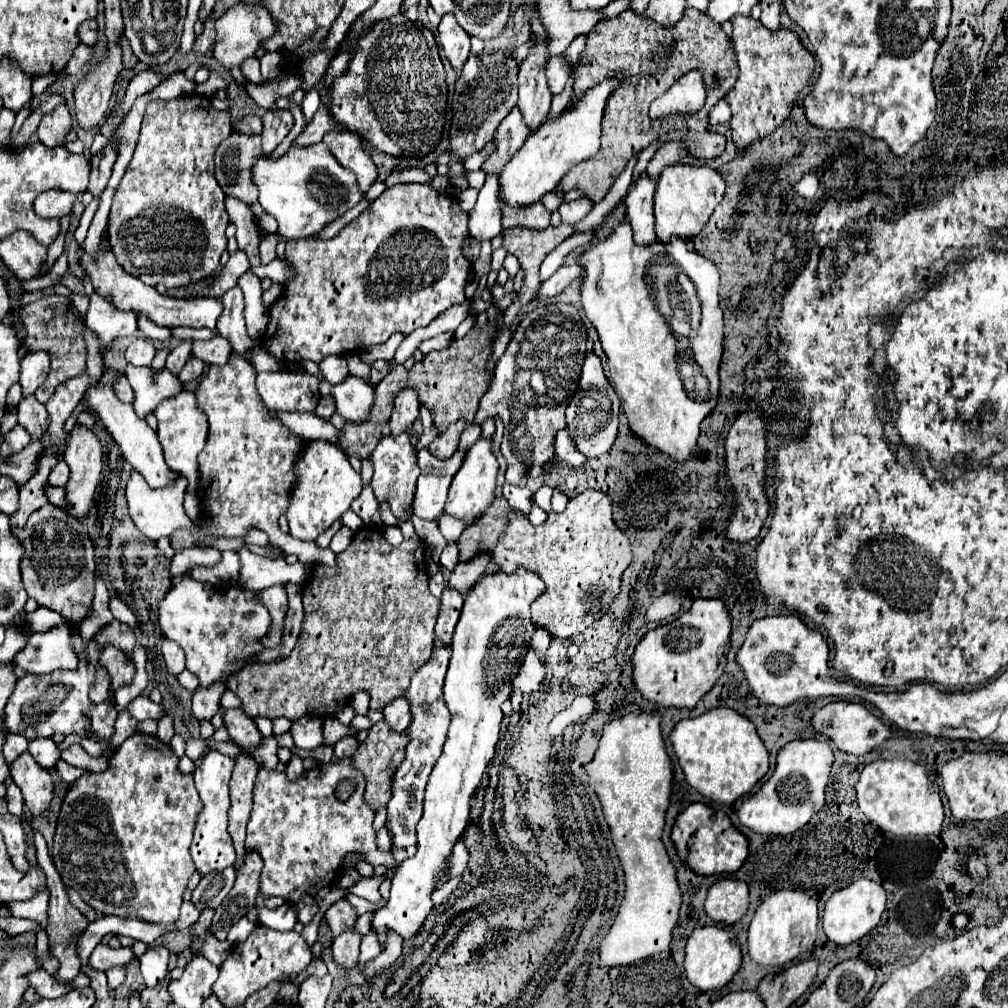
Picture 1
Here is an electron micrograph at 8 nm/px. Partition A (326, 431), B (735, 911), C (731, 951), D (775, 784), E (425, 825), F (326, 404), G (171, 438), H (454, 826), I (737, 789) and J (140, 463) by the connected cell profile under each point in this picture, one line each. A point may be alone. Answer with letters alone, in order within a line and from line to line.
A
B
C
D
E H
F
G
I
J

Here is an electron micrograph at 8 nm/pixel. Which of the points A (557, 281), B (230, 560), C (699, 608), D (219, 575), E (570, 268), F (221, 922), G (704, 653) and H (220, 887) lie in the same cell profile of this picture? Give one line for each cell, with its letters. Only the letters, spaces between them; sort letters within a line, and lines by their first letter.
A E
B D
C G
F
H

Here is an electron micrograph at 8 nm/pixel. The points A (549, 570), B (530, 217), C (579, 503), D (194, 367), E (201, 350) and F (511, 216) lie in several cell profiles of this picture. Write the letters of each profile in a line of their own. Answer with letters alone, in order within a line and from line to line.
A C
B F
D
E

